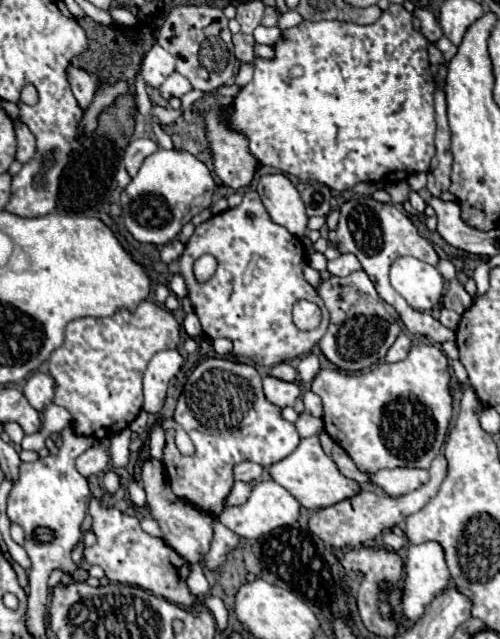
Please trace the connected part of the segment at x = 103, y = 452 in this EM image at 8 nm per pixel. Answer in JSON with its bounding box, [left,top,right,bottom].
[76,438,110,478]

